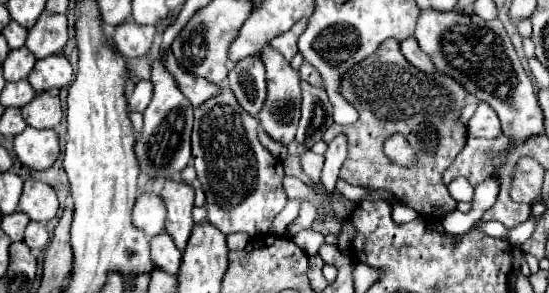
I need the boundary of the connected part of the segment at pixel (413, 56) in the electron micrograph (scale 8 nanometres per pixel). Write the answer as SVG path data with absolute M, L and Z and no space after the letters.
M405 38L403 42L401 42L401 52L403 52L403 56L413 64L413 66L417 66L417 68L421 68L421 70L429 70L429 72L433 72L435 70L435 66L431 64L431 60L427 60L427 54L423 54L421 52L421 48L417 46L417 40L415 38Z

